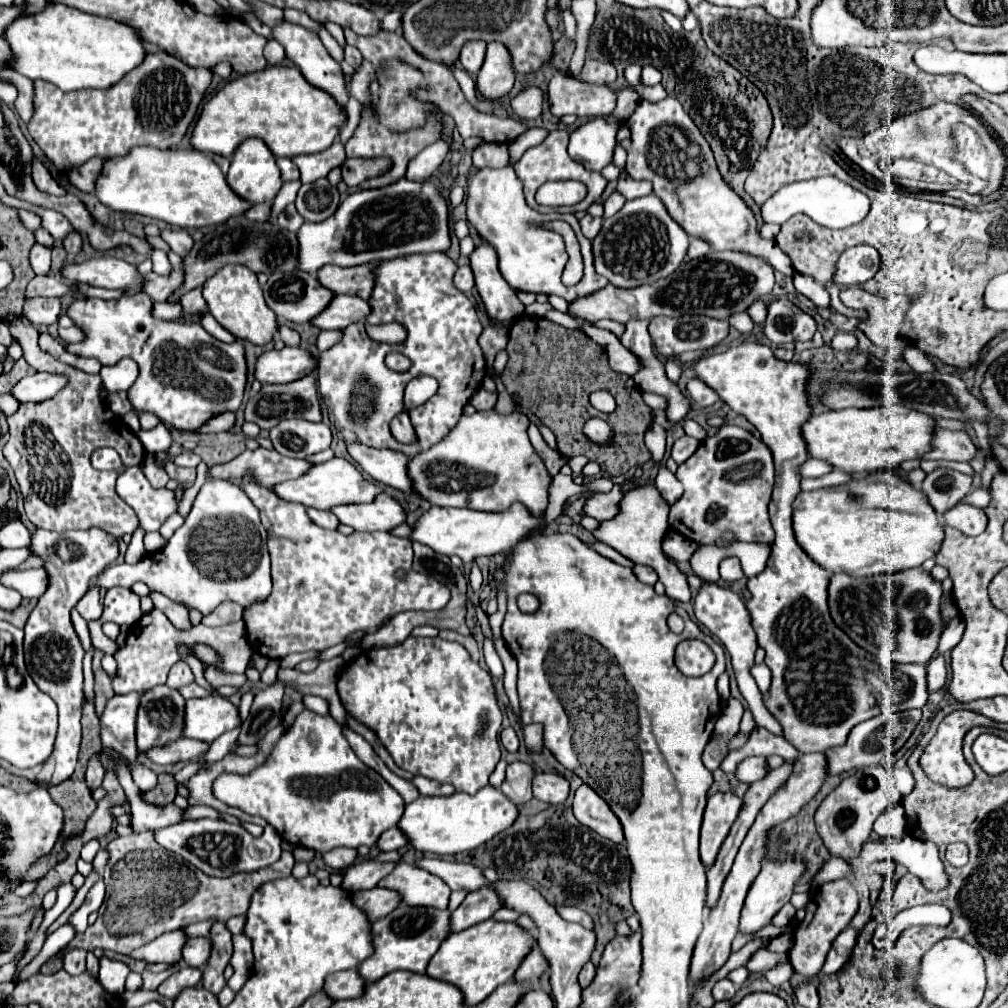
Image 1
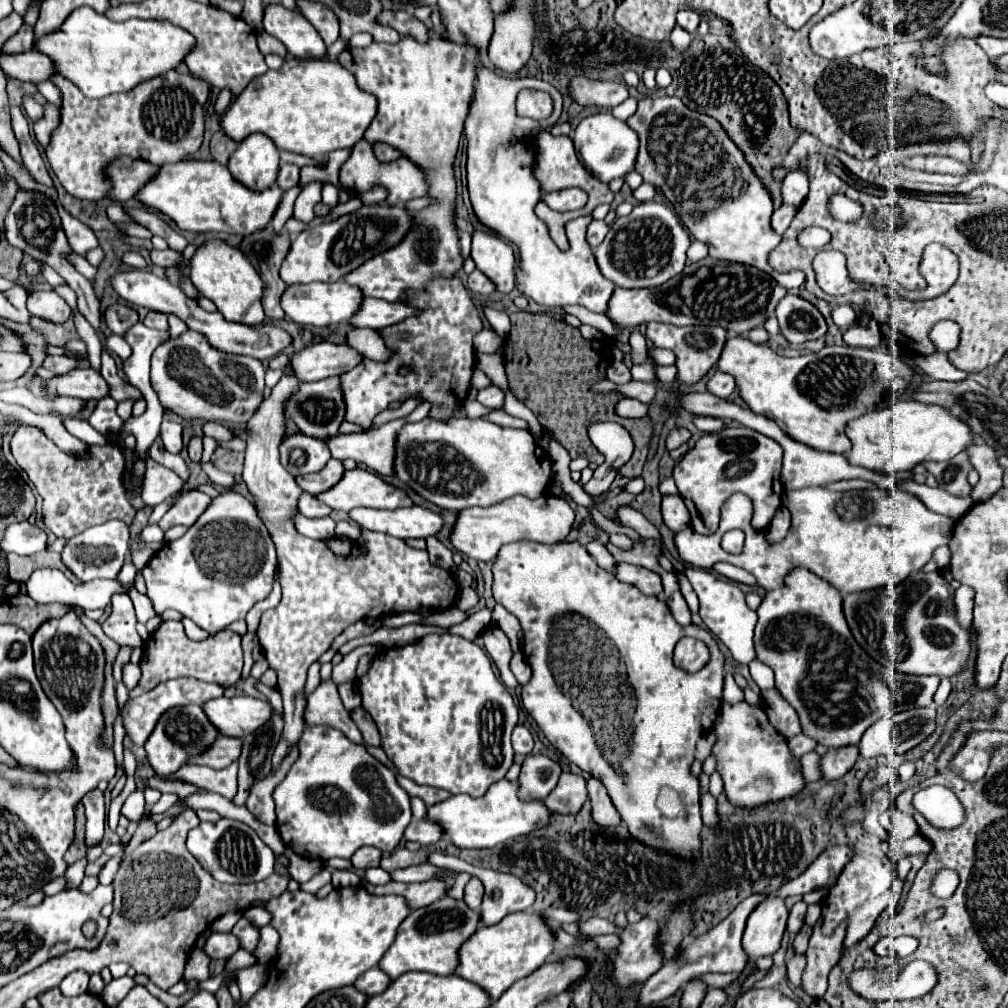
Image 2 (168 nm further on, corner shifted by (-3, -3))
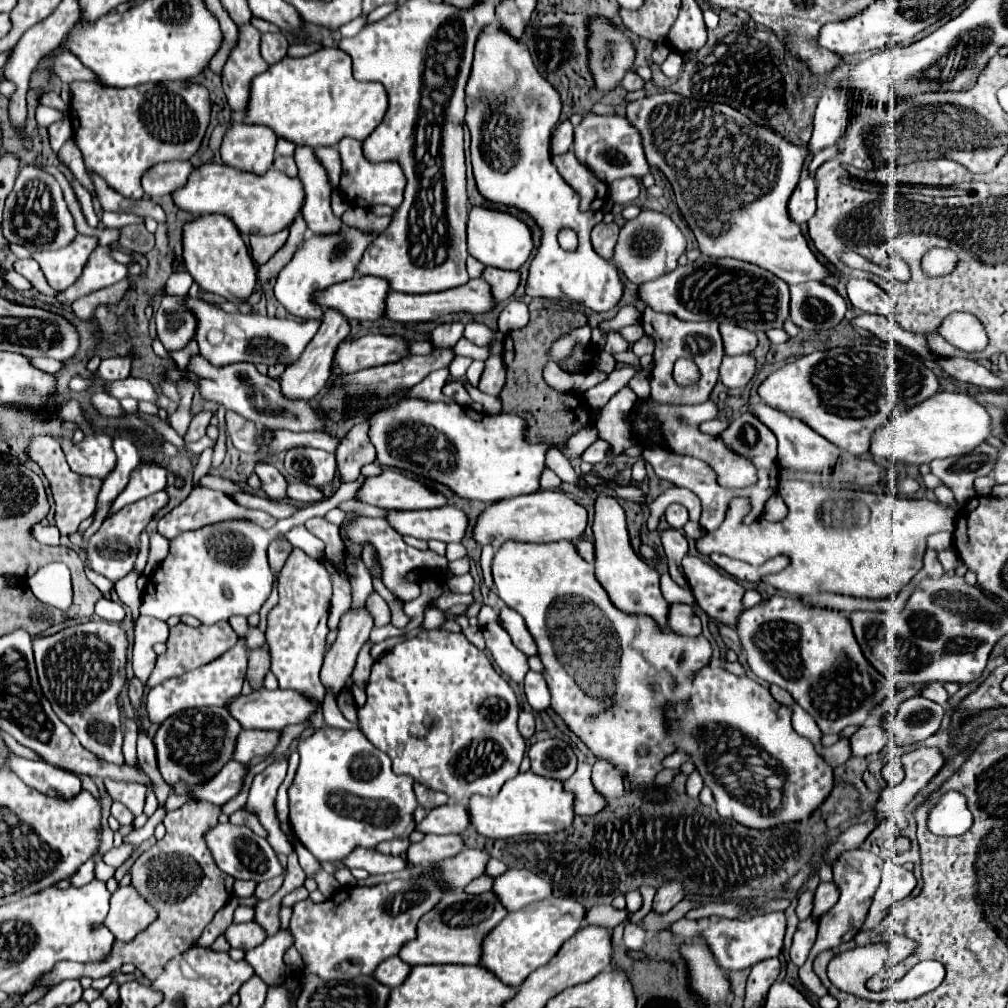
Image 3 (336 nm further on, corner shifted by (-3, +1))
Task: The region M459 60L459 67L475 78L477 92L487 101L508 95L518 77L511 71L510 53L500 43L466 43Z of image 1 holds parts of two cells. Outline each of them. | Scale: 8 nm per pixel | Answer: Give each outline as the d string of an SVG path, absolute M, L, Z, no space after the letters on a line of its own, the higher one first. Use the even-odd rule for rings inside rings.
M479 41L466 43L463 45L461 54L459 54L459 63L463 71L476 78L480 68L482 68L487 52L487 45Z
M500 43L488 44L482 68L475 78L477 92L487 101L497 101L511 92L516 77L514 71L511 71L507 48Z

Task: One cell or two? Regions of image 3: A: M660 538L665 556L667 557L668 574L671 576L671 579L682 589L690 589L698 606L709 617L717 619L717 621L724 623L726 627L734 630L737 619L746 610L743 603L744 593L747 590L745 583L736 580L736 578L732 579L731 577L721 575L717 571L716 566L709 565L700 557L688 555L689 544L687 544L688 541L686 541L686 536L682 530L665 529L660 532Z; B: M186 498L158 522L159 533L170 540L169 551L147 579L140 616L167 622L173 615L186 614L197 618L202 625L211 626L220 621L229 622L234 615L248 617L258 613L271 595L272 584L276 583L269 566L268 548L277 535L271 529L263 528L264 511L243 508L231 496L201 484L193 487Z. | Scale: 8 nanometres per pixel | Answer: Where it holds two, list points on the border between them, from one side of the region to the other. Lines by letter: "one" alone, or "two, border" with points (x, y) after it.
A: two, border (687, 555), (681, 560), (681, 569), (689, 588)
B: two, border (262, 527), (244, 517), (229, 518), (196, 529), (184, 530), (169, 539)

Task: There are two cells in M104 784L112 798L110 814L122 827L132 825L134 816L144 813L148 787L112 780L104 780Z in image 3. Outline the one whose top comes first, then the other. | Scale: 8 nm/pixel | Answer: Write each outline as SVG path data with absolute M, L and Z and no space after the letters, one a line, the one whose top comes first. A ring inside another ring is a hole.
M104 780L107 792L112 800L120 801L134 816L144 813L144 804L148 787L139 783L126 783L122 781Z
M112 800L110 814L115 817L122 827L132 825L134 821L132 811L129 811L123 803L120 803L120 801L117 800Z

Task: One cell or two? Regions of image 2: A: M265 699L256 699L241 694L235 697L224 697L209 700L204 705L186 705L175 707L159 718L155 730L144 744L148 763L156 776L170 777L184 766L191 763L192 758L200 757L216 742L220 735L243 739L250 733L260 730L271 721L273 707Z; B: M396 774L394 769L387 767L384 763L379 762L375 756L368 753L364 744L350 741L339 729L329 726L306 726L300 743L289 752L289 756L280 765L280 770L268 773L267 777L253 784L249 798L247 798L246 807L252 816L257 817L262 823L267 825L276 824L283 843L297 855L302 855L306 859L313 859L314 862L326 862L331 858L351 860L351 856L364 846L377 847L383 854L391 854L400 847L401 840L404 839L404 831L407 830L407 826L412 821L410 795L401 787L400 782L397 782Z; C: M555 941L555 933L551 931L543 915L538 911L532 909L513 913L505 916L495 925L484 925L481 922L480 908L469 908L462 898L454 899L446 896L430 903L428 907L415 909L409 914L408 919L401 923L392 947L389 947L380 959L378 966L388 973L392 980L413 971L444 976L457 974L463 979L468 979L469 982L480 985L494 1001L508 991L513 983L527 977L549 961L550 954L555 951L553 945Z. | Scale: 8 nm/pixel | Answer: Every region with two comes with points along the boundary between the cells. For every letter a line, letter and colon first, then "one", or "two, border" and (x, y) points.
A: two, border (202, 706), (208, 720), (220, 734)
B: two, border (297, 747), (296, 760), (272, 792), (276, 823)
C: two, border (482, 925), (458, 950), (459, 963), (455, 969), (456, 973)

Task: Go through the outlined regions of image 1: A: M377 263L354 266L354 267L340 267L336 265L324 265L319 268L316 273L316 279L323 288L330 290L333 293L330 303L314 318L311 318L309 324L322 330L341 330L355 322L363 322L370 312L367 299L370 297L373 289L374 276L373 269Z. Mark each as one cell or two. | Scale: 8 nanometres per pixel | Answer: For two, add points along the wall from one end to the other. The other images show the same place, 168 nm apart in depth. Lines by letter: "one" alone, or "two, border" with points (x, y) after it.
A: two, border (333, 294), (346, 293), (357, 295), (366, 300)

